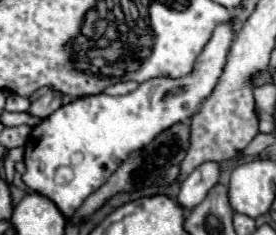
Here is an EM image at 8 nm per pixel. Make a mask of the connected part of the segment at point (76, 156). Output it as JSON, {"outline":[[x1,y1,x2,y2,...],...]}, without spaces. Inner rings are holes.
{"outline":[[231,21,221,23,199,53,189,79,149,79,133,93,121,97,97,93,91,97,77,97,75,101,61,105,33,127,25,143,23,183,31,191,51,199,65,217,71,217,133,151,147,147,159,133,175,123,187,121,199,109,203,99,211,95,219,81,233,39,235,33,231,29]]}

